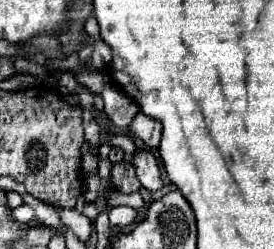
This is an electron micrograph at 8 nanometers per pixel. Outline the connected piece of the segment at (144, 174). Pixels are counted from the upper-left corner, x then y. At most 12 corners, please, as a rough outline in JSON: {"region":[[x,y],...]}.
{"region":[[136,149],[132,165],[142,187],[162,187],[160,167],[150,151]]}

